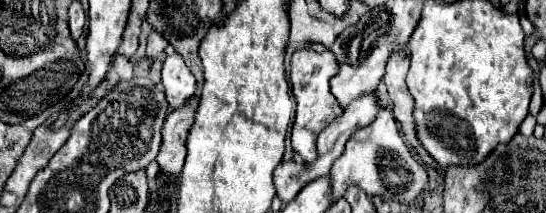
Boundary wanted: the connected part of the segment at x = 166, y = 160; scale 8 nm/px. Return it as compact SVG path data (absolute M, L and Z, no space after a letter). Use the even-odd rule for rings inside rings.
M196 93L196 97L188 101L184 109L174 109L172 113L168 113L164 121L164 127L162 127L164 139L162 139L162 147L160 147L156 161L160 163L160 171L168 173L170 177L178 177L182 171L184 157L186 157L188 129L192 127L192 121L196 115L198 97L200 93Z

